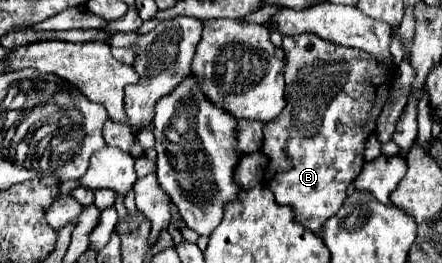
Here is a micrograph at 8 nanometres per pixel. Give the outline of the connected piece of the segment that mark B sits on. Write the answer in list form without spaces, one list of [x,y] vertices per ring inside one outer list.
[[[299,34],[299,38],[283,38],[283,50],[287,54],[285,66],[285,110],[265,126],[263,152],[269,156],[269,166],[265,170],[265,182],[275,194],[279,204],[289,204],[295,218],[309,230],[321,232],[323,224],[331,214],[343,206],[347,198],[347,188],[359,174],[363,166],[363,148],[369,134],[375,130],[375,122],[387,100],[393,74],[383,68],[371,54],[351,46],[331,44],[315,34]]]

